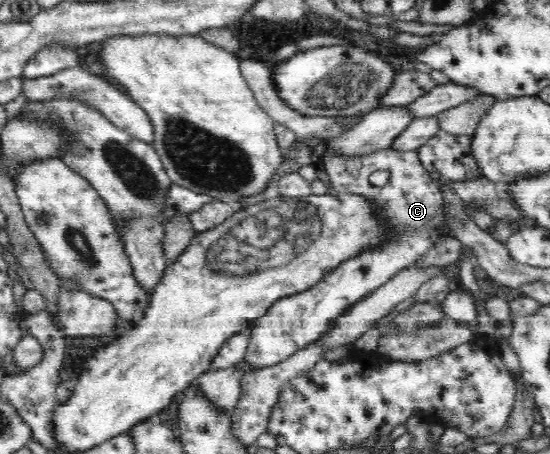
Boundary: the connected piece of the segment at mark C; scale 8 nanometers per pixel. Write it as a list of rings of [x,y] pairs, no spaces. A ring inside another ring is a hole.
[[[387,148],[355,159],[342,159],[340,155],[325,151],[320,173],[329,179],[331,193],[362,195],[376,203],[378,215],[387,221],[393,237],[381,247],[367,249],[333,270],[321,283],[279,299],[262,318],[251,326],[251,335],[245,354],[245,363],[253,368],[263,368],[285,361],[291,355],[309,346],[319,335],[325,334],[330,324],[347,312],[354,304],[387,283],[393,275],[415,264],[427,254],[442,236],[439,234],[442,192],[436,176],[429,173],[420,162],[416,151],[399,151]],[[381,169],[389,171],[388,182],[378,187],[369,182],[369,175]]]

